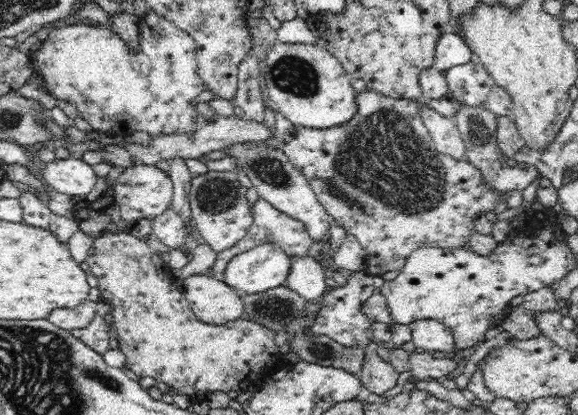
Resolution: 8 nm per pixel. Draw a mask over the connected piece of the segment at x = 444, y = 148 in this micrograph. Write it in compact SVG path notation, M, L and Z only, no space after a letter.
M424 103L421 104L421 117L439 153L458 161L465 160L466 145L453 118L435 112Z

